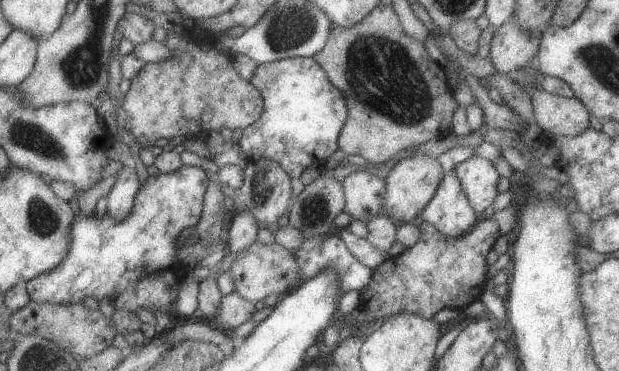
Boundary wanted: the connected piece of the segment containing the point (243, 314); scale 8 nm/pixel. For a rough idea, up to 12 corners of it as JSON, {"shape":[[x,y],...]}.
{"shape":[[236,291],[222,297],[217,319],[226,329],[251,321],[259,307]]}

